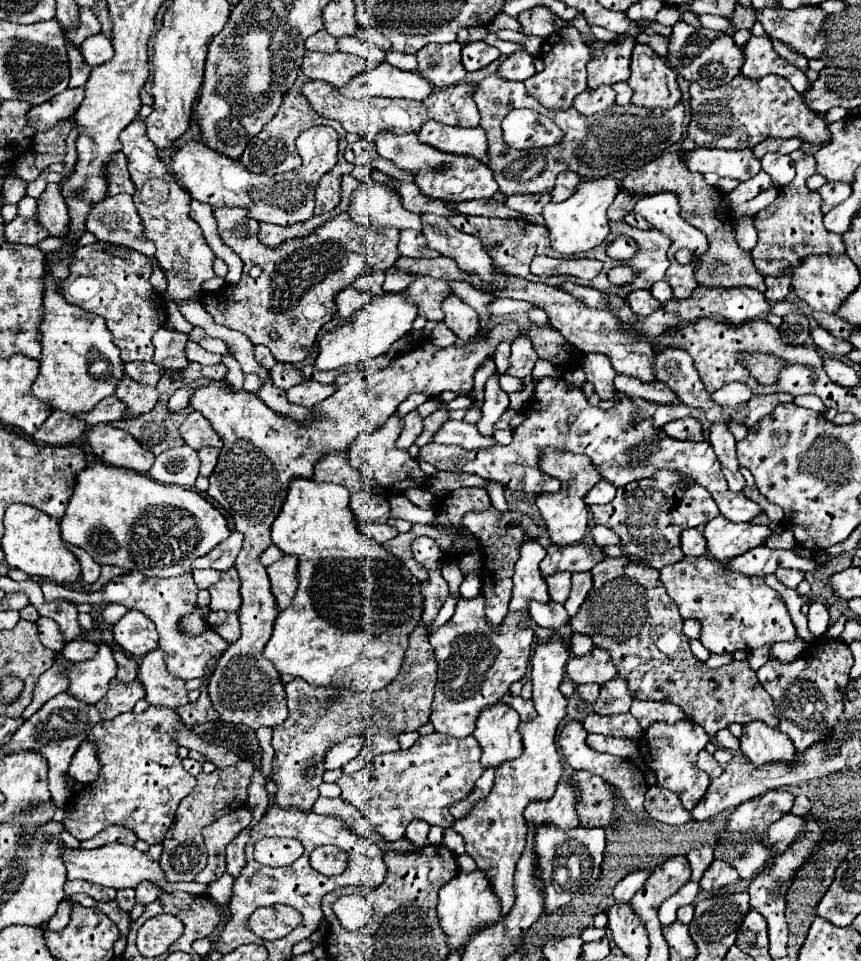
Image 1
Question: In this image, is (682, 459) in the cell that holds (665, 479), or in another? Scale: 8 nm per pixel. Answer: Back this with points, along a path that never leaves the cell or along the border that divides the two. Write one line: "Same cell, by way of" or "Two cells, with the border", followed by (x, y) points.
Two cells, with the border (617, 487), (629, 484), (629, 482), (636, 481), (636, 479), (652, 477), (652, 473), (657, 473), (662, 469), (680, 471), (686, 478)

